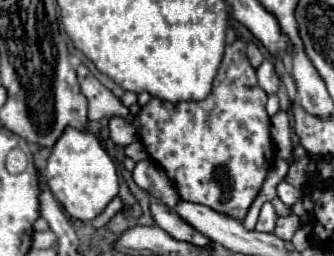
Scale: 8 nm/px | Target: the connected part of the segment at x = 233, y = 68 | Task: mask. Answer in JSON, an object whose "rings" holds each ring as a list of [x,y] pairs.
{"rings":[[[237,39],[235,43],[225,47],[225,55],[219,73],[213,81],[213,89],[203,101],[169,103],[153,97],[145,107],[141,107],[133,123],[139,129],[141,143],[149,151],[149,157],[165,169],[167,177],[177,185],[181,199],[207,205],[215,211],[223,211],[225,215],[243,221],[247,209],[251,207],[253,199],[257,197],[263,185],[267,167],[271,167],[275,159],[265,103],[267,103],[267,93],[259,87],[255,69],[247,61],[245,43]]]}

